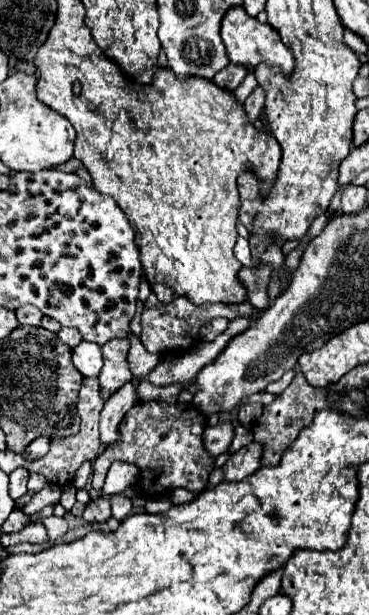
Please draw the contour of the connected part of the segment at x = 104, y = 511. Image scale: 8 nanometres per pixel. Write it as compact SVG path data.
M102 497L102 499L96 499L96 501L88 503L86 509L84 509L84 519L88 523L102 523L102 521L106 521L112 515L108 499L110 497Z

